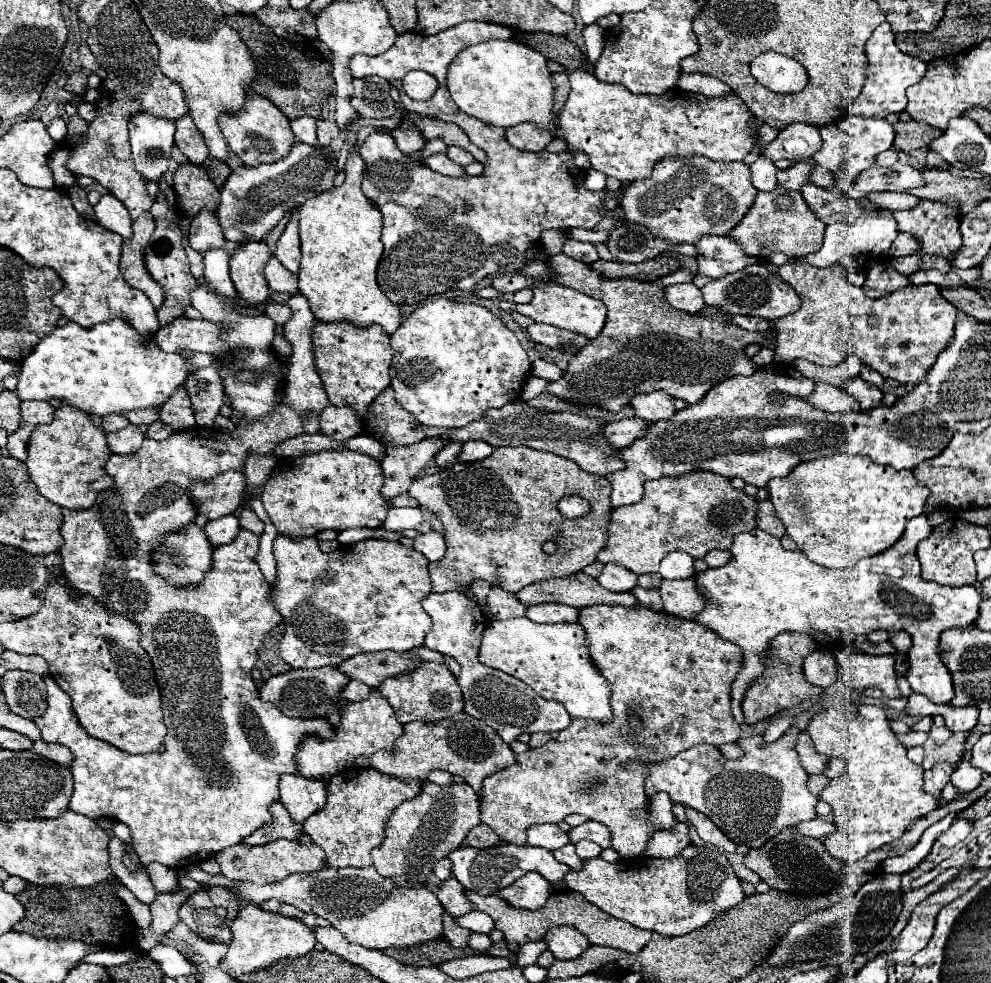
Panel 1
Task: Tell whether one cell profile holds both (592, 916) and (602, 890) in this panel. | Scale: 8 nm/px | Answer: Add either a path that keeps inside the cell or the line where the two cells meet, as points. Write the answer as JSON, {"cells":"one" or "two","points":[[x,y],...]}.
{"cells":"two","points":[[567,888],[584,895],[590,903],[602,909],[604,913],[612,915],[616,919],[627,921],[640,929],[652,932]]}

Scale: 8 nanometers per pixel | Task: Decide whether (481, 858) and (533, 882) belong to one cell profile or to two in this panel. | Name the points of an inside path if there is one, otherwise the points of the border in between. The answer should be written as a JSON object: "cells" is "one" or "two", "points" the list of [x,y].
{"cells":"two","points":[[499,894],[502,889],[509,887],[520,877],[531,872],[540,873],[542,877],[545,877],[553,884]]}

